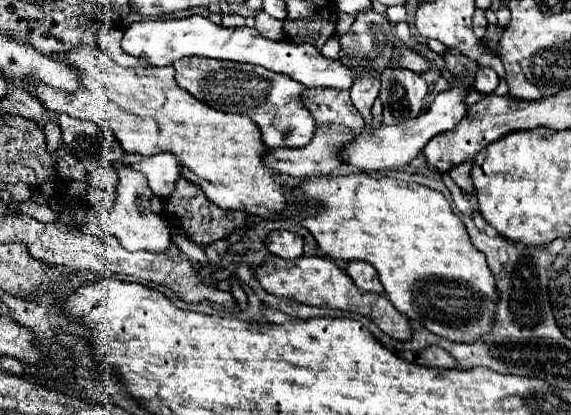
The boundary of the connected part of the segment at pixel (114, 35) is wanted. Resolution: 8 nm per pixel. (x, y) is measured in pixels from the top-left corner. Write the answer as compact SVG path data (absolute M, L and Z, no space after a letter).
M100 27L100 29L96 31L96 41L98 41L100 49L102 49L110 59L114 59L118 65L124 65L124 67L144 65L144 67L146 67L146 63L142 63L142 59L134 59L134 57L130 57L130 55L126 55L126 53L122 51L122 47L120 47L122 31L120 31L120 29Z

